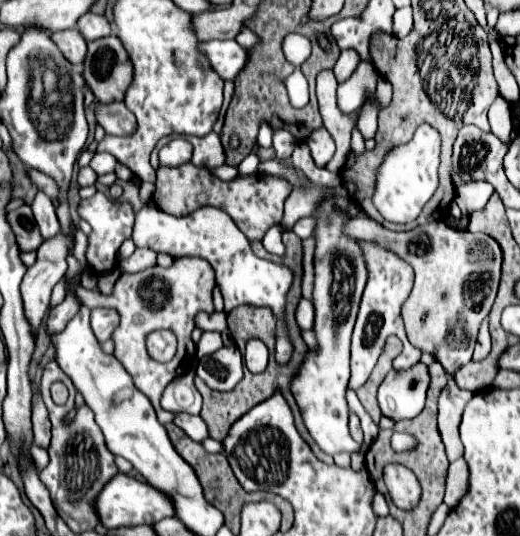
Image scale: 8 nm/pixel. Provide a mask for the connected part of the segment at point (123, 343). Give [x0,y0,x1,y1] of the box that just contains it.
[75,257,215,425]

